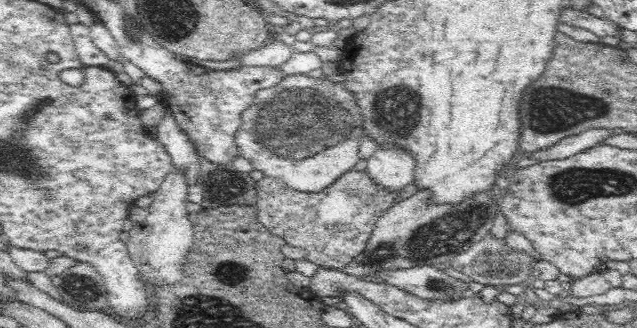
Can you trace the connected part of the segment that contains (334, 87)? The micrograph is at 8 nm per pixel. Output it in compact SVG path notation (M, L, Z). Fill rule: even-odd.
M294 74L286 76L281 83L271 87L271 90L258 91L257 97L254 99L253 105L249 107L242 115L242 127L239 127L238 134L236 135L236 145L241 150L243 157L247 158L252 167L261 171L263 175L267 177L275 177L277 181L292 187L293 189L299 190L300 192L319 193L324 189L327 189L331 183L335 183L339 177L346 174L351 170L356 163L360 160L359 158L359 145L360 139L362 139L363 131L359 129L359 123L362 122L360 115L358 115L358 108L355 106L352 95L348 93L346 89L339 82L328 80L327 78L313 78L305 74Z

